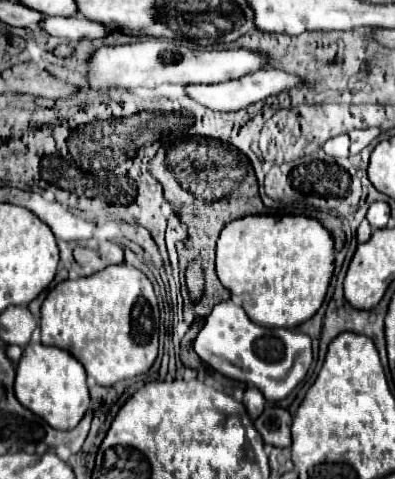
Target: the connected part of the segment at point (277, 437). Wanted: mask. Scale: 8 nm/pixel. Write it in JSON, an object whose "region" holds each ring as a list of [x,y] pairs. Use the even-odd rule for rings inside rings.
{"region":[[[267,406],[267,410],[255,420],[255,428],[267,446],[291,446],[291,414],[285,408]]]}

